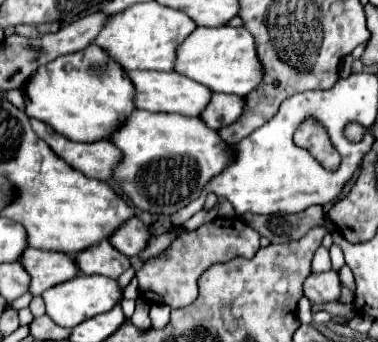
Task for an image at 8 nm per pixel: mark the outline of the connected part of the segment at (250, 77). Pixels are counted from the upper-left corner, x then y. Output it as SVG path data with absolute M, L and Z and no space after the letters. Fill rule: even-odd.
M196 27L196 31L180 45L176 57L176 71L208 85L216 93L248 95L264 81L264 67L256 51L254 37L244 27Z

